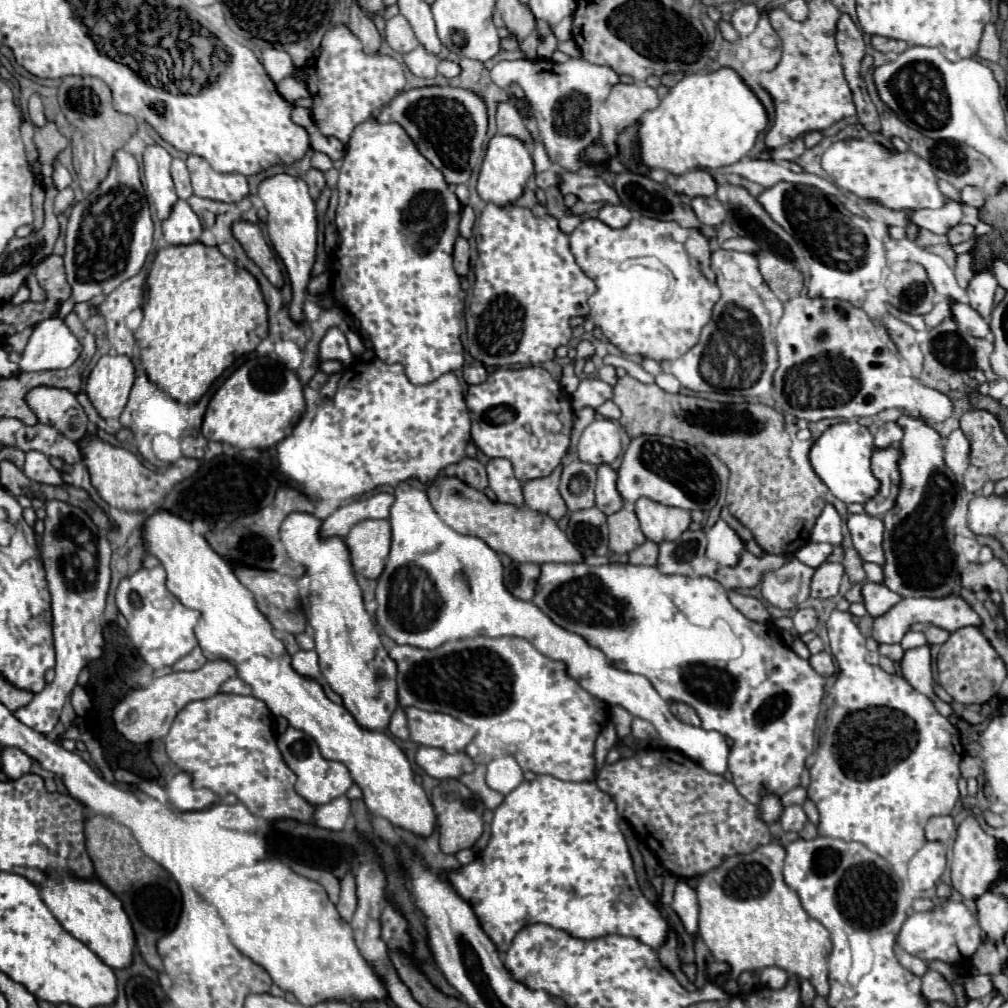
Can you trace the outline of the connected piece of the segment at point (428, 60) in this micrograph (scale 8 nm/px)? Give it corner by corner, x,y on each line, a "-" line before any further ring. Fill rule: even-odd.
418,46
416,50
404,54
404,64
410,68
412,74
422,76
422,78
434,78
438,74
436,72
438,62
440,60
436,56
432,56
432,54
428,54
422,46

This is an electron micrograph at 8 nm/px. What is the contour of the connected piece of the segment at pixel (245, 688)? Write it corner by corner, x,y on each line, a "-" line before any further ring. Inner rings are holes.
230,678
222,684
220,692
226,692
226,694
252,694
252,688
240,678

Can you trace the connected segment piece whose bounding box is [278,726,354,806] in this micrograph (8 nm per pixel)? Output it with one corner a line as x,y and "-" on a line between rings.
288,726
286,732
278,736
278,748
280,748
286,764
290,766
290,770
298,776
296,786
294,786
296,792
314,806
326,804
326,802
346,794
348,788
354,784
354,780
350,776
350,770
342,762
324,760
320,750
318,750
318,744
310,736
306,736
302,730
296,730
296,728

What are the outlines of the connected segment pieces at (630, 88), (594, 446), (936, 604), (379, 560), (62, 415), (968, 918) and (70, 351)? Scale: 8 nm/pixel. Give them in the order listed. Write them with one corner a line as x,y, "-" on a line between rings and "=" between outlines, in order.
632,82
632,84
616,84
610,92
610,96
606,98
606,102
600,106
598,110
598,122
602,126
602,138
600,138
600,144
596,146
590,146
586,150
586,158
590,162
604,162
606,158
612,158
616,154
616,136
620,130
624,130
626,126
634,124
644,112
648,110
654,110
656,106
660,104
660,98
658,98
658,92
654,88
650,88
648,84
644,82
=
594,420
580,436
578,442
578,458
582,462
600,466
600,464
612,464
622,452
620,432
618,426
608,420
=
948,596
948,598
904,598
898,604
894,604
886,614
874,618
874,634
872,638
878,644
894,644
900,642
902,636
914,626
914,624
934,624
948,632
954,632
962,626
982,626
978,614
960,598
960,596
=
364,520
348,532
344,542
350,550
354,572
366,578
378,578
390,552
390,522
=
36,386
26,394
26,404
42,424
50,424
70,440
82,440
88,418
72,392
54,386
=
944,900
942,904
938,904
934,912
910,914
904,920
896,938
896,942
908,954
914,954
926,962
942,960
958,966
966,966
970,962
970,956
978,948
980,940
982,940
982,928
978,926
976,916
962,902
952,902
952,900
=
46,318
32,330
26,350
22,352
20,372
36,370
62,370
70,368
78,360
82,344
70,332
62,318

